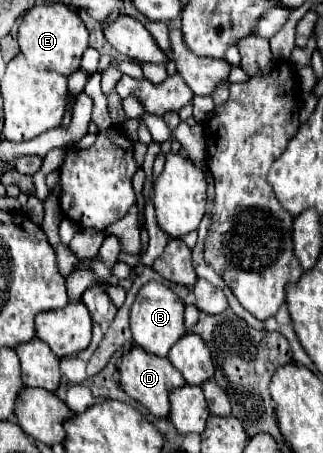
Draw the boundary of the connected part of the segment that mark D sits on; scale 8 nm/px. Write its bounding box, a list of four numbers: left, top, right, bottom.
[119,345,185,417]

